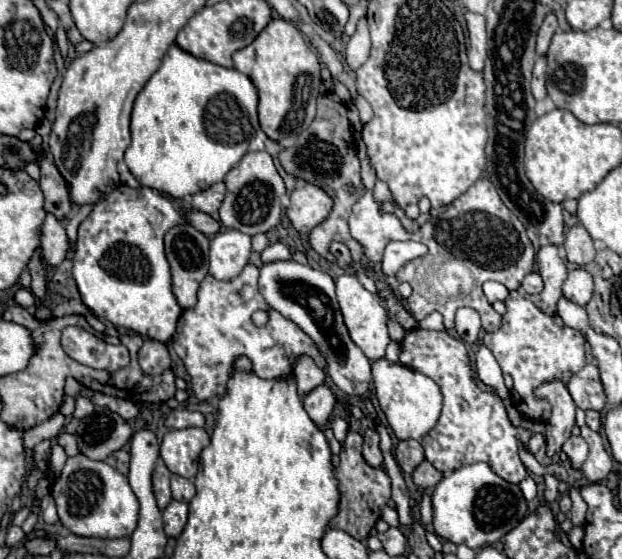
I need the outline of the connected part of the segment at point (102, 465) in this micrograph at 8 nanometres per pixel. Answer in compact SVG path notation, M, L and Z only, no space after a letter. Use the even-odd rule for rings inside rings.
M83 453L69 457L59 479L51 485L51 495L63 527L75 535L117 539L129 537L137 527L137 497L133 497L127 477L105 461L93 461Z

